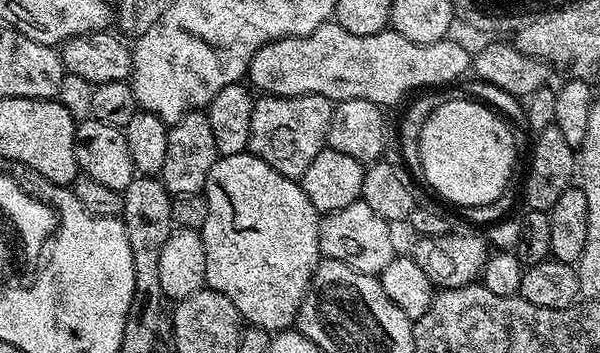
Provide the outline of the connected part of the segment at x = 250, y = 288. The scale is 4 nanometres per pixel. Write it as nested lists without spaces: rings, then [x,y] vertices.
[[[248,152],[218,157],[203,193],[207,200],[207,224],[200,232],[207,256],[206,287],[227,296],[248,325],[270,332],[290,329],[296,323],[313,270],[323,257],[319,248],[322,215],[294,179],[275,172],[271,164]]]

